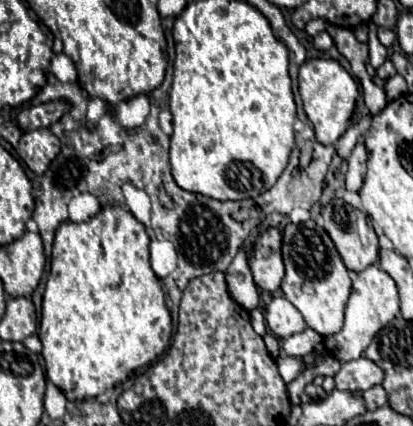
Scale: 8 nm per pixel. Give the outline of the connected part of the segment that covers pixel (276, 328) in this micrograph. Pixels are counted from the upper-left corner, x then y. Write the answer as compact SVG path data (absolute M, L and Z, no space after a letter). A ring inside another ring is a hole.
M277 296L271 300L271 304L267 306L267 312L265 312L265 320L269 324L269 330L281 340L285 340L291 334L297 334L305 328L305 320L303 320L301 312L283 296Z

